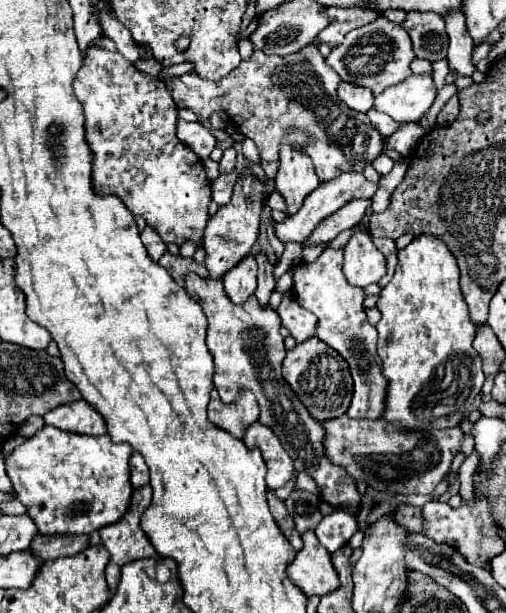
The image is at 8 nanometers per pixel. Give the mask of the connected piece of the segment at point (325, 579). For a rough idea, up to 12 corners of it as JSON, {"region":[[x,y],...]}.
{"region":[[313,531],[287,573],[305,595],[339,587],[331,555]]}

